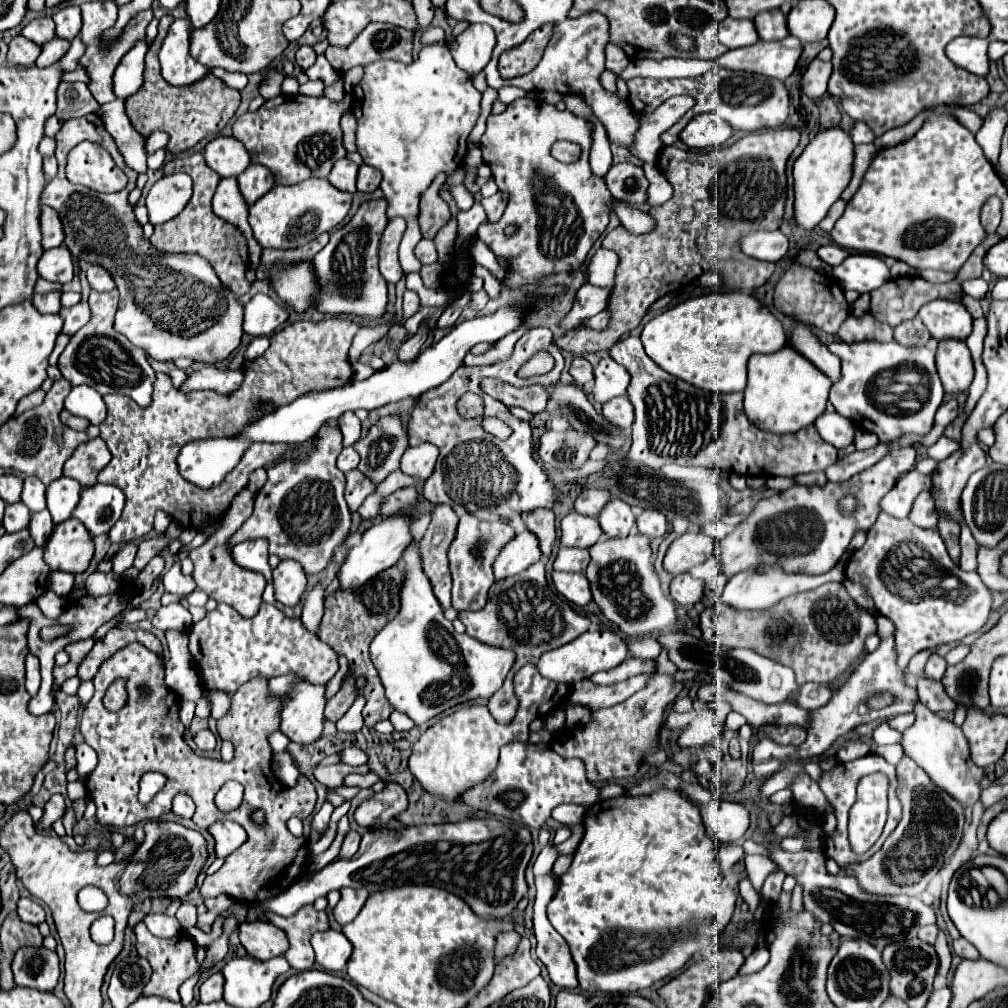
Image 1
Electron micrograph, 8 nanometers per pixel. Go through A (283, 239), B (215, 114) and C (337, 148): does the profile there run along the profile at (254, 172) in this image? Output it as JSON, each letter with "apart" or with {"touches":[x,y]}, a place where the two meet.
{"A":{"touches":[262,194]},"B":"apart","C":{"touches":[267,168]}}

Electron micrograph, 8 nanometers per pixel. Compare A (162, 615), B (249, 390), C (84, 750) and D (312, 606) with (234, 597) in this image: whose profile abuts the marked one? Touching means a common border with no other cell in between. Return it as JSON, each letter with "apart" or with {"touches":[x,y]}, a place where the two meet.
{"A":"apart","B":{"touches":[233,498]},"C":"apart","D":"apart"}

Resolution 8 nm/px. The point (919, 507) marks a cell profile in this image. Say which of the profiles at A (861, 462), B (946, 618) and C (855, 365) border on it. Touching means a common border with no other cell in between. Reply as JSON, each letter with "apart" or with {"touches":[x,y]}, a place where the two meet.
{"A":"apart","B":{"touches":[920,526]},"C":"apart"}

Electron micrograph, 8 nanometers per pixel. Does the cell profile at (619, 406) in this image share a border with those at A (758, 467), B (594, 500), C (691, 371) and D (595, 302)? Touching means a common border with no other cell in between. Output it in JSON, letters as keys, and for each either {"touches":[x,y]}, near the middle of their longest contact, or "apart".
{"A":{"touches":[633,409]},"B":"apart","C":"apart","D":"apart"}

